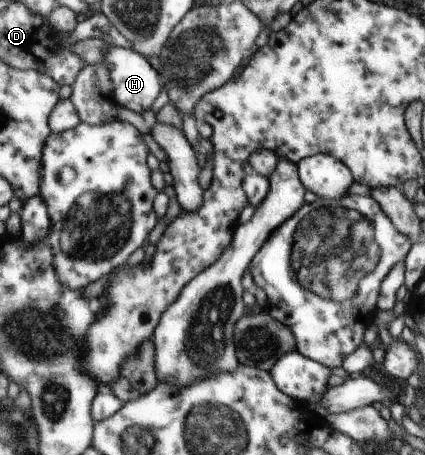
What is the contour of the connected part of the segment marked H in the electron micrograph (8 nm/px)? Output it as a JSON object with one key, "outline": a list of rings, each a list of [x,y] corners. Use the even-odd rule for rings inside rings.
{"outline":[[[109,45],[109,48],[105,48],[102,62],[109,66],[111,88],[113,88],[113,97],[117,105],[137,114],[141,114],[153,106],[155,98],[161,92],[161,80],[141,54],[135,53],[130,48]]]}

